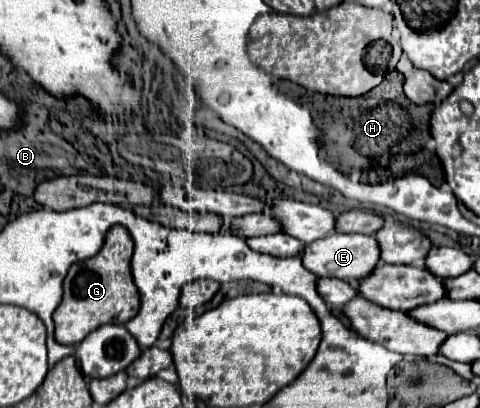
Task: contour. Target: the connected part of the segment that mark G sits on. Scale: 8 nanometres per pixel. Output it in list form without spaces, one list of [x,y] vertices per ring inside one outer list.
[[[112,226],[106,234],[102,250],[70,266],[68,276],[64,278],[64,298],[54,312],[56,340],[60,344],[80,344],[94,328],[102,324],[126,324],[140,310],[140,294],[132,280],[132,252],[134,240],[124,226]]]

